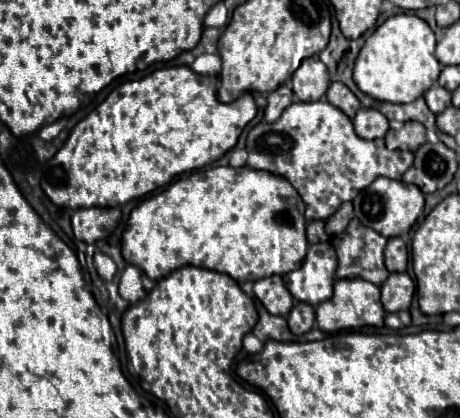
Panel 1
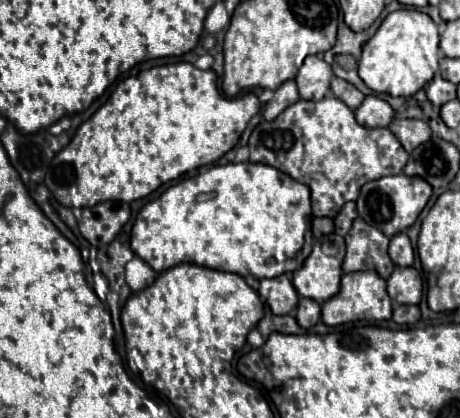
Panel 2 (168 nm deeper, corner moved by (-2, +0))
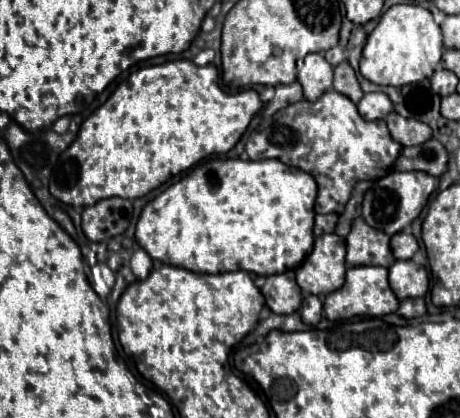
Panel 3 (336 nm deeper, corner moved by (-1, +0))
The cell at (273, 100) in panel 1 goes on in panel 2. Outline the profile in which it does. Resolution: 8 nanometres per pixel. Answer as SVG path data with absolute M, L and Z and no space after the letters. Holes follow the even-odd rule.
M294 80L284 82L278 90L274 90L274 98L264 106L264 118L266 120L274 120L284 108L292 106L298 100L300 100L300 96L298 96L296 82Z

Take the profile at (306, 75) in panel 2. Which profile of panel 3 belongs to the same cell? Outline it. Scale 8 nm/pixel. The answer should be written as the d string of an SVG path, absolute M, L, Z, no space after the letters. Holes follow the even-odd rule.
M307 54L305 64L297 74L303 86L303 98L313 102L333 84L333 66L323 58L323 54Z

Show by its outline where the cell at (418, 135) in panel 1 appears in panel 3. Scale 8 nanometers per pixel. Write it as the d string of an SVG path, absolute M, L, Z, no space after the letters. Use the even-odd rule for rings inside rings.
M391 112L385 118L385 122L393 140L397 140L403 146L417 146L431 138L427 124L421 124L419 120L413 120L413 118L403 118L397 112Z

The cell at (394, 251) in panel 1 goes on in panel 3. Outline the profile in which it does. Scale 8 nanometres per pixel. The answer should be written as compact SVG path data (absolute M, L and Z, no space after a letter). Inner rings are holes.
M397 232L395 236L391 236L391 250L397 260L411 260L417 248L419 244L411 232Z

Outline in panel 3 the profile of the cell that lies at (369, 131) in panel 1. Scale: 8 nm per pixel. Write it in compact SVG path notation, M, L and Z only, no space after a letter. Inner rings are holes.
M371 92L371 94L365 94L361 98L361 102L357 104L357 108L359 108L359 114L365 120L383 120L393 110L393 104L387 98L387 94L383 94L383 92Z

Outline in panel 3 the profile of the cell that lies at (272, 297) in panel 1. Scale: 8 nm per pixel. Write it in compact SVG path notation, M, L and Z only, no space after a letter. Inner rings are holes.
M293 270L269 276L261 288L261 294L275 314L293 314L301 306L301 290L297 288Z

